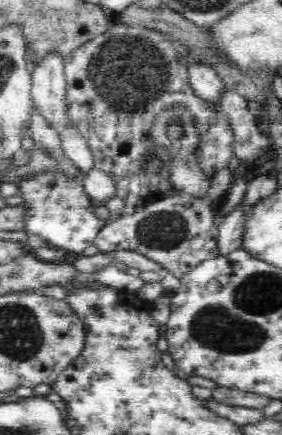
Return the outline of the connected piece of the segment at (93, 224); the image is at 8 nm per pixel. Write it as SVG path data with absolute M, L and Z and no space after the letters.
M62 170L55 173L34 177L20 184L20 195L24 197L31 217L27 220L25 232L41 234L50 244L67 248L72 252L82 252L88 248L98 234L100 219L96 218L90 209L91 201L85 194L78 177L73 181L68 179Z

